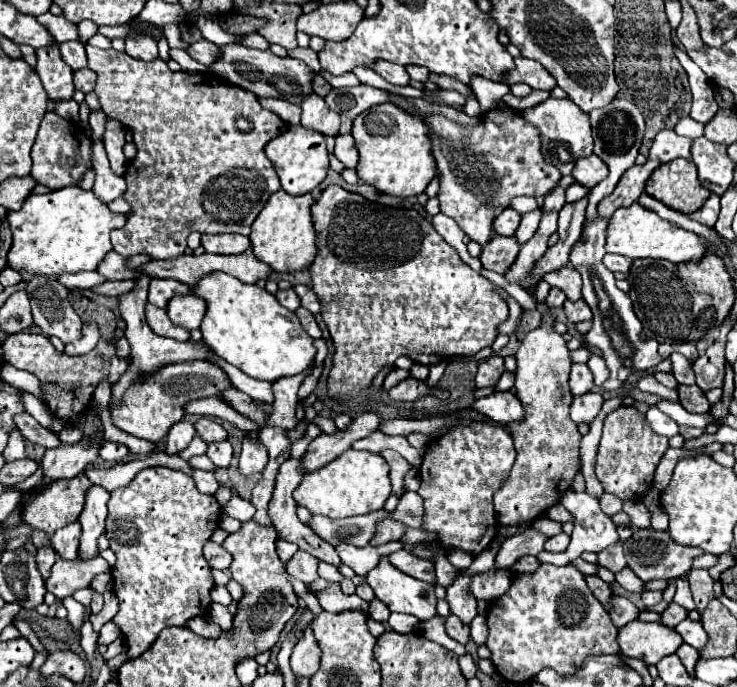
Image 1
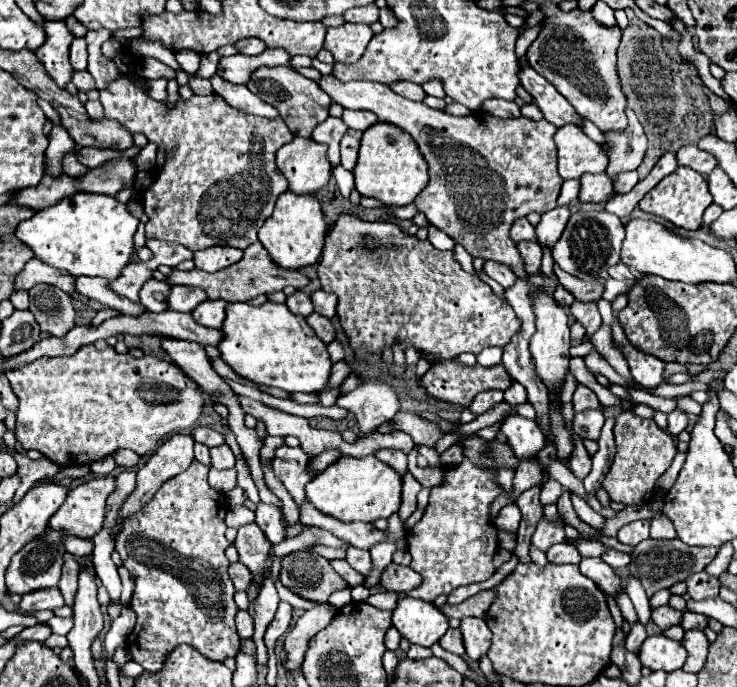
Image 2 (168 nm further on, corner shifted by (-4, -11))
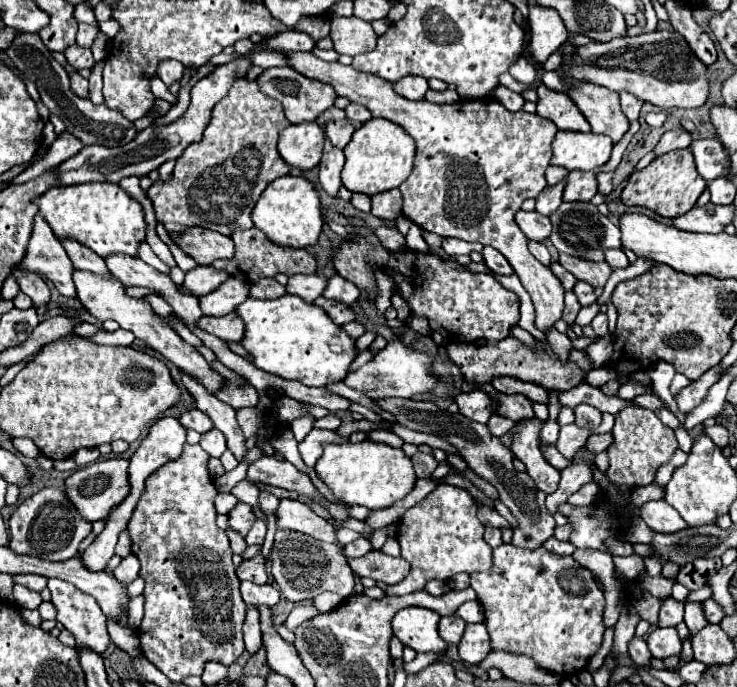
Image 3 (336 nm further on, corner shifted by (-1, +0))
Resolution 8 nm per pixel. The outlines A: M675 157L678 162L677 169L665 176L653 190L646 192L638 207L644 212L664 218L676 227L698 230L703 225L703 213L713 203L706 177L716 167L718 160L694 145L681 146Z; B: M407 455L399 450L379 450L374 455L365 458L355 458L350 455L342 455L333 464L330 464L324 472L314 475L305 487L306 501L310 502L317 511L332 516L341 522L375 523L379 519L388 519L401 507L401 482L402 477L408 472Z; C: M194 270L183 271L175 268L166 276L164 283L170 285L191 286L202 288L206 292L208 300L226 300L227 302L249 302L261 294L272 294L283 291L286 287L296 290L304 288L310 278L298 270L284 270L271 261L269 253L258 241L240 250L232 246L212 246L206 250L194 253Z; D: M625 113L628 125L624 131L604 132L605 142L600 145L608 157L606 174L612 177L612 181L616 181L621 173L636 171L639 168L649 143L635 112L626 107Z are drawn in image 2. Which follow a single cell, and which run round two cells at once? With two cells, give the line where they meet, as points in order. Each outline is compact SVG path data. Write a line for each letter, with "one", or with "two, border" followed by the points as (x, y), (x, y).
A: two, border (678, 166), (691, 167), (705, 177)
B: two, border (374, 455), (389, 465), (401, 477)
C: two, border (244, 251), (240, 259), (220, 270), (204, 271), (199, 267), (196, 268)
D: one

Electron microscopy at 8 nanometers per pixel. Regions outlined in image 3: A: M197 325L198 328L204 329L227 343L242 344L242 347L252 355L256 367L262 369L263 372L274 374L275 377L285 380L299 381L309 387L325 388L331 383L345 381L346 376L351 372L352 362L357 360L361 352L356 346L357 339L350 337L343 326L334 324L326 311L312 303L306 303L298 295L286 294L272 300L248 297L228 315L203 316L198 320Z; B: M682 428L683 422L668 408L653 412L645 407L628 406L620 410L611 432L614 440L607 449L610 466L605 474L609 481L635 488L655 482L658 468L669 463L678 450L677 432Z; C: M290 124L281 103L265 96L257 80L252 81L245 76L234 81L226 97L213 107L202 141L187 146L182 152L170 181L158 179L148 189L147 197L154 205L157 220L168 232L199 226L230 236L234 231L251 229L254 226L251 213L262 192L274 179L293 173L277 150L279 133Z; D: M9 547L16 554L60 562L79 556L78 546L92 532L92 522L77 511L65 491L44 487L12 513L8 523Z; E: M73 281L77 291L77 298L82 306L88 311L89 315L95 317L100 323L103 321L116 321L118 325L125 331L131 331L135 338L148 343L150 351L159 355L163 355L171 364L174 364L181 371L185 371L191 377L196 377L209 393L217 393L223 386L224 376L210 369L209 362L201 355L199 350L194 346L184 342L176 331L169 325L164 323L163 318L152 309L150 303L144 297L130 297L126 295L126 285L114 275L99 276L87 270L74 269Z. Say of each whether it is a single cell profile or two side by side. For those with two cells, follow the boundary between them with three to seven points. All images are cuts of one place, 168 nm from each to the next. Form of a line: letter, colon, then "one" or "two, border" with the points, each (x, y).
A: two, border (235, 311), (244, 325), (241, 343)
B: two, border (655, 412), (665, 424), (677, 431)
C: one
D: one
E: one

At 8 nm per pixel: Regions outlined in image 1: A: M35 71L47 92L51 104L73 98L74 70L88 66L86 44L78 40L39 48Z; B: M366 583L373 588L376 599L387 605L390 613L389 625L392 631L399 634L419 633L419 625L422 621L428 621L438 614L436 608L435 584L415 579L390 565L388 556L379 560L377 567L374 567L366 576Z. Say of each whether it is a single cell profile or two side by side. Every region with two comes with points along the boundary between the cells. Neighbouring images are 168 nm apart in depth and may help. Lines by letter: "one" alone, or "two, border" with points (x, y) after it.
A: two, border (59, 44), (60, 57), (74, 69)
B: two, border (392, 612), (412, 614), (419, 622)

